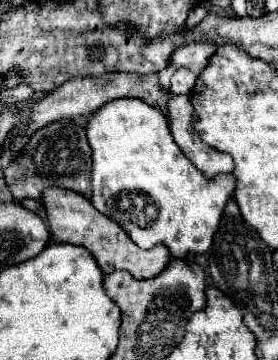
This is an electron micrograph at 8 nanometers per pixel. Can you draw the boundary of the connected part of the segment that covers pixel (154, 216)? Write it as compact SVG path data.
M114 100L114 102L106 102L98 112L94 112L90 118L88 118L88 124L86 124L86 136L88 136L88 144L92 148L92 198L90 202L94 204L94 208L98 212L102 212L104 216L108 216L110 220L116 218L116 224L120 228L124 228L128 232L128 236L132 238L134 244L138 244L142 250L148 250L148 248L154 248L156 244L164 244L170 252L172 258L186 258L188 254L204 254L210 244L212 244L212 236L220 224L220 216L222 216L222 210L228 202L228 198L232 196L234 188L236 188L236 180L234 176L216 176L214 180L206 180L202 176L202 172L198 172L198 168L182 154L182 150L176 146L176 142L172 140L172 134L170 134L170 128L168 128L168 122L166 122L166 116L162 116L162 112L158 112L158 108L150 108L146 102L142 100Z

